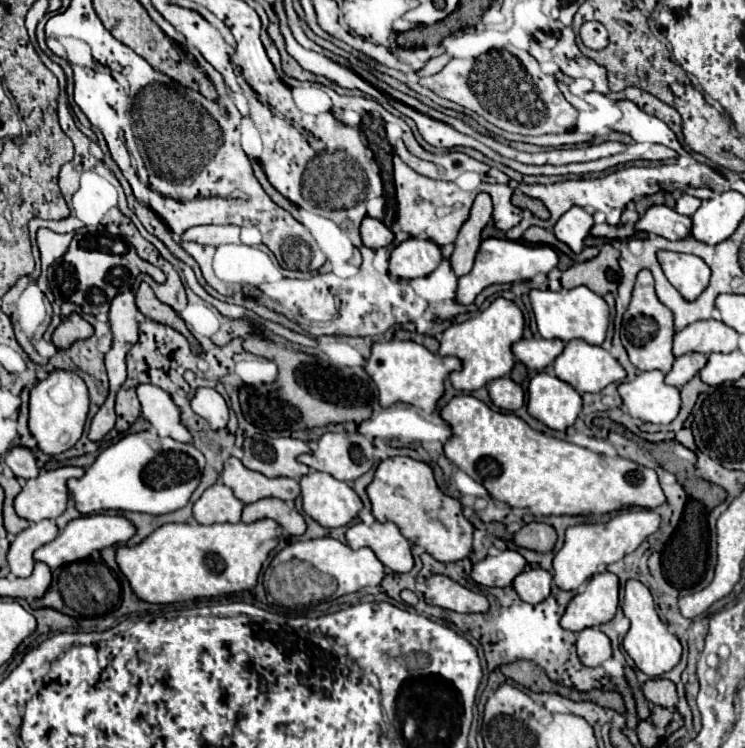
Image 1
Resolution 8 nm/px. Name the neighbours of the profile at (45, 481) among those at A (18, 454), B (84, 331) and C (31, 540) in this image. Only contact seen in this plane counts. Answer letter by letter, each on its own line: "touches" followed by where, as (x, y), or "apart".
A: touches (32, 477)
B: apart
C: touches (44, 519)

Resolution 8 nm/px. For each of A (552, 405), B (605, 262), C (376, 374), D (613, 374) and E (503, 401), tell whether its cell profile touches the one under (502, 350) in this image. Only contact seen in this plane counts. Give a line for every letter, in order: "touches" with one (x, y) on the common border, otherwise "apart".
A: apart
B: apart
C: touches (455, 357)
D: apart
E: touches (497, 377)

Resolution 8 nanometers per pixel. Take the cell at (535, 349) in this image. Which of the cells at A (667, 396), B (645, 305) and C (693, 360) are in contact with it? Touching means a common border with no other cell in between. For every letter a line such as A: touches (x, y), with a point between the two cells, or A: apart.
A: apart
B: apart
C: apart

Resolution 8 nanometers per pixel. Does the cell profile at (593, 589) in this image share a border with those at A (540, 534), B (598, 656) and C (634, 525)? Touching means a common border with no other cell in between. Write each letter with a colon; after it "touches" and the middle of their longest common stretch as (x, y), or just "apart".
A: apart
B: touches (588, 627)
C: touches (585, 582)

